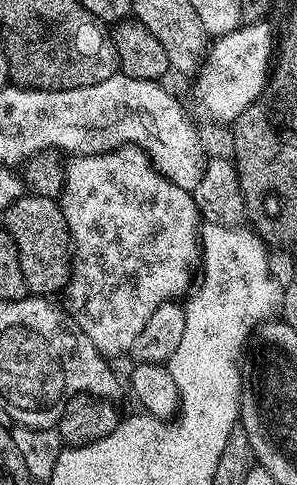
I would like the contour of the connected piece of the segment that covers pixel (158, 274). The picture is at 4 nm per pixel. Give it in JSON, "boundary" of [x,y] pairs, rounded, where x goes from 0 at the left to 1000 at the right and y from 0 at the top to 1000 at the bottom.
{"boundary":[[[407,301],[387,305],[377,313],[333,313],[313,322],[242,322],[215,342],[215,388],[195,406],[195,419],[209,441],[222,449],[229,485],[236,489],[236,542],[242,546],[242,565],[229,573],[229,592],[222,612],[229,610],[226,641],[256,664],[256,674],[273,676],[316,705],[316,713],[357,738],[404,734],[441,728],[451,713],[451,697],[478,689],[492,664],[512,647],[549,627],[576,627],[603,621],[603,610],[630,612],[636,608],[633,592],[646,586],[646,567],[663,567],[667,555],[680,544],[680,505],[673,501],[673,474],[680,468],[680,447],[670,433],[660,431],[660,406],[643,396],[613,392],[586,384],[525,340],[498,324],[498,315],[471,301]]]}

